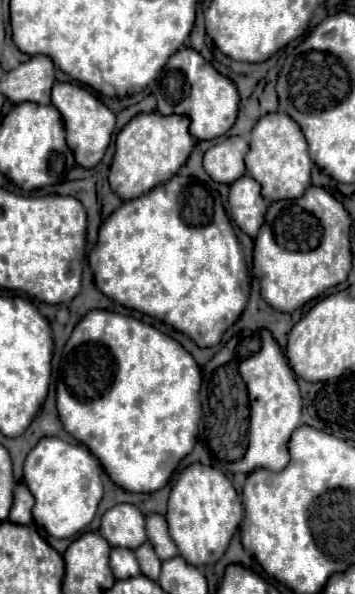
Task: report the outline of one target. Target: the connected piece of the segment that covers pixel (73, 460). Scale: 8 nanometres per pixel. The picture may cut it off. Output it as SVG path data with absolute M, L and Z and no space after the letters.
M41 438L27 454L23 482L35 496L33 520L53 538L71 538L95 516L103 498L101 464L83 444L69 444L61 438Z

